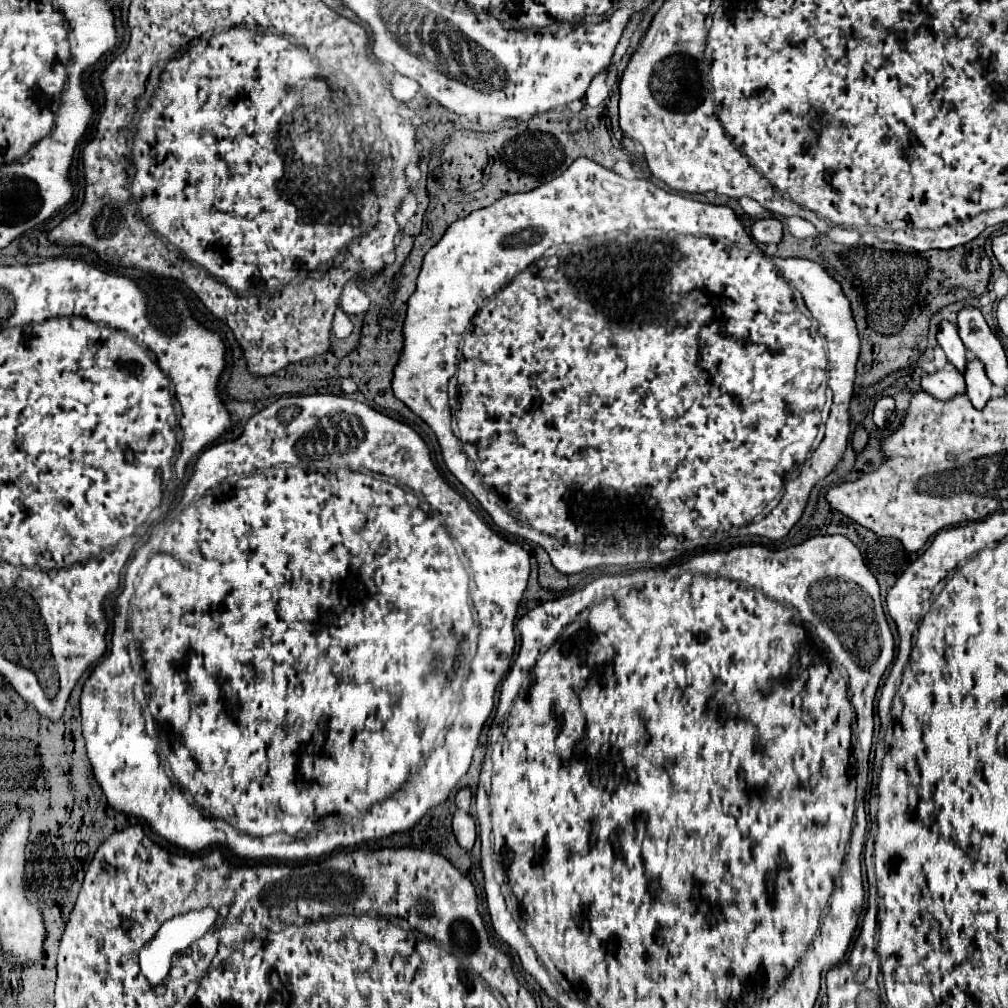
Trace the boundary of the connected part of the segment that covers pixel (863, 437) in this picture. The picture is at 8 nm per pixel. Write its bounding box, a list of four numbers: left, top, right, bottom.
[853,425,867,453]

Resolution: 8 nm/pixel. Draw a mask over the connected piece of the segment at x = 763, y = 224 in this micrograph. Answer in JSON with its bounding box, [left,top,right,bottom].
[751,217,783,243]

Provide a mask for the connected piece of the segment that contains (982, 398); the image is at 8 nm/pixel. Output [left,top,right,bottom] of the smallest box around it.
[963,357,991,409]

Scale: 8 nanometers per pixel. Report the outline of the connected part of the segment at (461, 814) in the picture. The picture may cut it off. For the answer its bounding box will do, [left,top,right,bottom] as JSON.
[453,809,477,851]

